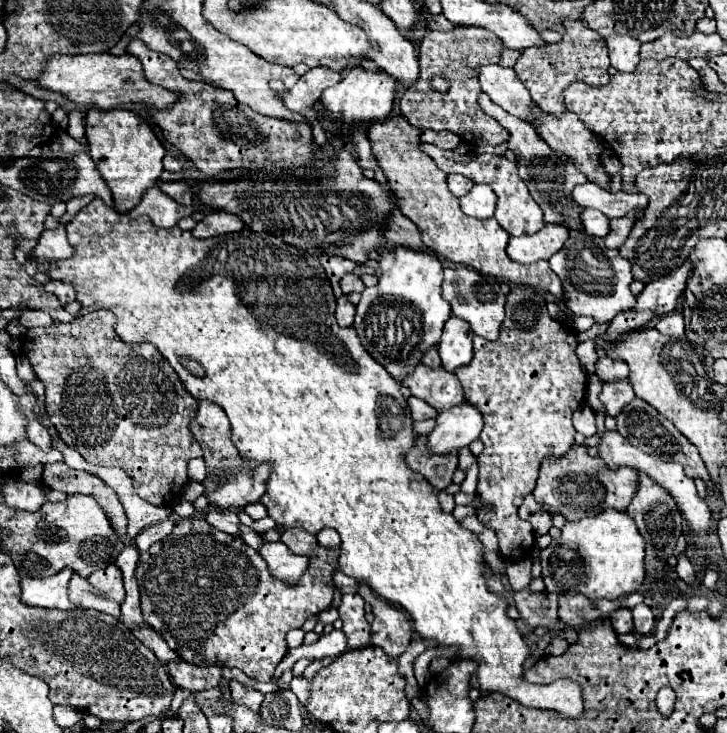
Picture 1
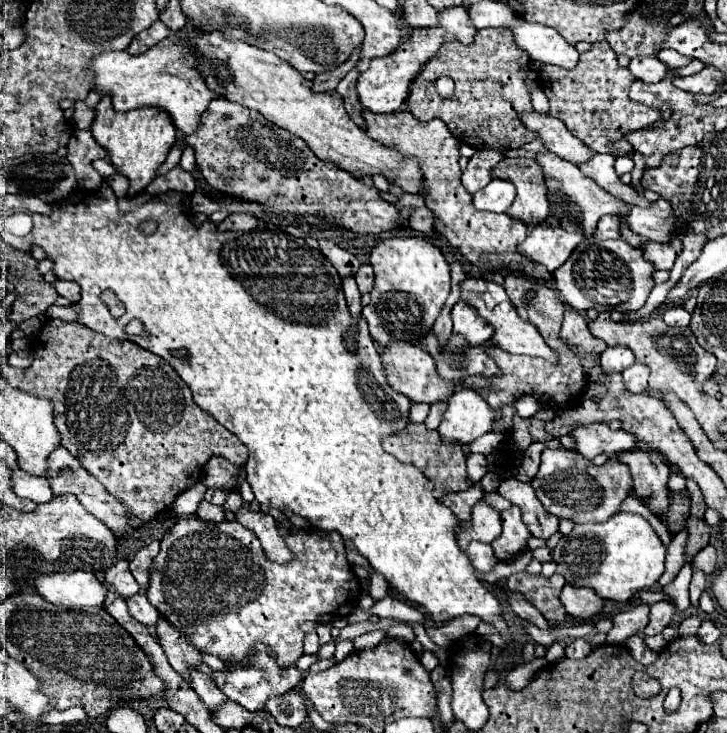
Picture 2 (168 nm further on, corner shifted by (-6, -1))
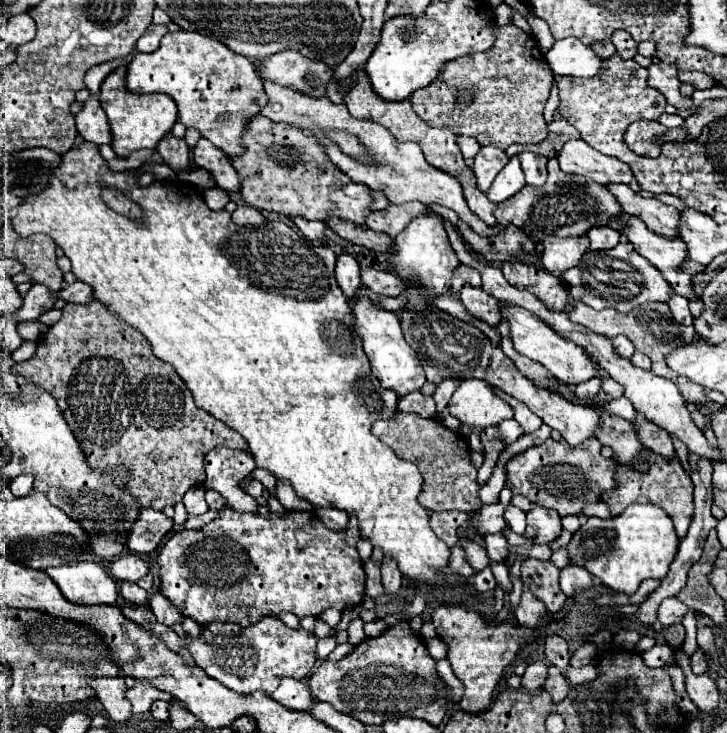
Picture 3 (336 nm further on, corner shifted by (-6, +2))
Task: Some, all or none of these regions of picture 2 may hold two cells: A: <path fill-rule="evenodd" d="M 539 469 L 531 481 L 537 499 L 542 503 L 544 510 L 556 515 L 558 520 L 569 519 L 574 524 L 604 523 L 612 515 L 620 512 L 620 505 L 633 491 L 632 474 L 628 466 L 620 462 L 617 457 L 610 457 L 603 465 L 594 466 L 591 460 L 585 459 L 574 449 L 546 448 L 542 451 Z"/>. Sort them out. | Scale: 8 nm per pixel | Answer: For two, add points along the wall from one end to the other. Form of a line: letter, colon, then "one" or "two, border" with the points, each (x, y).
A: one

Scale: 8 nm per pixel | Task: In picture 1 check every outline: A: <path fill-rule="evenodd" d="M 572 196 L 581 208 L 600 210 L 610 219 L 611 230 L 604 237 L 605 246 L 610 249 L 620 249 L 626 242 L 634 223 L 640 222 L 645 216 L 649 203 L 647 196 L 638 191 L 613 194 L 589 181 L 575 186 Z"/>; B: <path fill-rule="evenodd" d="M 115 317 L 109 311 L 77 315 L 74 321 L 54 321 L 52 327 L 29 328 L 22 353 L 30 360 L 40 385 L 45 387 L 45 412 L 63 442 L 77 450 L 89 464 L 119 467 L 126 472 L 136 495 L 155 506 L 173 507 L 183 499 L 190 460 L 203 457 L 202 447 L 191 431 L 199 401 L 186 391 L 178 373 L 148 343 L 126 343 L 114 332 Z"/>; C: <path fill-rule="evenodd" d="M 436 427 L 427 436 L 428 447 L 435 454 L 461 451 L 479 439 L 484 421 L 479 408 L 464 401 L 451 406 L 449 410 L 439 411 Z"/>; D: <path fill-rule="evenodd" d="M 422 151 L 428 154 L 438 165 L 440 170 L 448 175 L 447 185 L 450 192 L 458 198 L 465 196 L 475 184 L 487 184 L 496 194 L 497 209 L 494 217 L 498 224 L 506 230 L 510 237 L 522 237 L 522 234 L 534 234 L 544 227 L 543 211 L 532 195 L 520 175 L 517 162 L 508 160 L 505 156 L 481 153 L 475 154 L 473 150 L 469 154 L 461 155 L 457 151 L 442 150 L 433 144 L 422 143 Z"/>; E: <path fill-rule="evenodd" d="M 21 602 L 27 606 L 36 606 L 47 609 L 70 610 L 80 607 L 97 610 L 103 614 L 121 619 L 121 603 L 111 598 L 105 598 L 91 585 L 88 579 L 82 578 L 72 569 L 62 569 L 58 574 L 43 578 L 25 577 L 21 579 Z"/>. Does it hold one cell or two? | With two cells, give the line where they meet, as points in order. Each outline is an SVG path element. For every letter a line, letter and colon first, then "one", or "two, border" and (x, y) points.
A: two, border (610, 219), (627, 216), (632, 212), (636, 221)
B: one
C: one
D: two, border (448, 175), (450, 173), (461, 173), (467, 175), (475, 183)
E: two, border (75, 573), (68, 582), (68, 597), (77, 606)

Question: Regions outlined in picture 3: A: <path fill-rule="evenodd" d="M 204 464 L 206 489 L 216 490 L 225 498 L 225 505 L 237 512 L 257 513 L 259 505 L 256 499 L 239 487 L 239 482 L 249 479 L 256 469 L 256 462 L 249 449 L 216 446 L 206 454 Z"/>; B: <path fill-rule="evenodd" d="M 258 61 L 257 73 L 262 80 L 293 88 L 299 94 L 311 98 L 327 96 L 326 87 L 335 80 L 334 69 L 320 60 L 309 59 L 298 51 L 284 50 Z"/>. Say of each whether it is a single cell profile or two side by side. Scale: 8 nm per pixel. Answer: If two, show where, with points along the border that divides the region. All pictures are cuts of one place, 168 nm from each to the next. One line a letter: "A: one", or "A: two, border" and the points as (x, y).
A: one
B: one

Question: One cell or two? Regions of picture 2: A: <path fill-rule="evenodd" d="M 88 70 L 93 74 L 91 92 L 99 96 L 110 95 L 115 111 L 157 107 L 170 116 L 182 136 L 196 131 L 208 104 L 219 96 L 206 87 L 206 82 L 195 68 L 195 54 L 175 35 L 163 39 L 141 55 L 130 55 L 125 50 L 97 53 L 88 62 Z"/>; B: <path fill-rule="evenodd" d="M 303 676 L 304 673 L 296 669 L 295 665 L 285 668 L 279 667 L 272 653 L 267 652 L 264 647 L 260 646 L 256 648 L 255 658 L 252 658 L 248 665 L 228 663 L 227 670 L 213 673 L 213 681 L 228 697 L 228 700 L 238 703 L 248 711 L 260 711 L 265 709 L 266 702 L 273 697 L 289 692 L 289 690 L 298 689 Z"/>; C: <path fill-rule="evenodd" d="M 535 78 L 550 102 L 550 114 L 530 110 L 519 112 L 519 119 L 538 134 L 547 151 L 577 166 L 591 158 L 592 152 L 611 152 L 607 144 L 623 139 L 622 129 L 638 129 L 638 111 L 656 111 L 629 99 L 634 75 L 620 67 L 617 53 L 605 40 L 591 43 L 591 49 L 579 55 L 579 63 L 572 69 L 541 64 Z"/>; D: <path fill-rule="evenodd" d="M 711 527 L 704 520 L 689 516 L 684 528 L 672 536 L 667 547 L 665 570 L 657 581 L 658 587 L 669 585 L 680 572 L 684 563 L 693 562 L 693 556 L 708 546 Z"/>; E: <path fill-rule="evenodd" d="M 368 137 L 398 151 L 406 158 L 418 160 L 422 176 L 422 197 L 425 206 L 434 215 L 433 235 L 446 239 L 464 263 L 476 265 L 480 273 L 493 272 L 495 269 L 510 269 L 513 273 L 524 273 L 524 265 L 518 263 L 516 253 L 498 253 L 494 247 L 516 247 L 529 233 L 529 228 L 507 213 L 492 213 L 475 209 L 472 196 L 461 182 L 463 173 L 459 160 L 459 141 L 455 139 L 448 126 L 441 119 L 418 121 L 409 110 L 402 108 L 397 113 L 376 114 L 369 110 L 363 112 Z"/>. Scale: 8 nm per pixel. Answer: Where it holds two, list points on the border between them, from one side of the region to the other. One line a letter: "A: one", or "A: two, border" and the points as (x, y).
A: one
B: one
C: two, border (549, 115), (555, 116), (592, 151)
D: two, border (686, 524), (688, 536), (685, 544), (685, 559), (687, 561)
E: one

